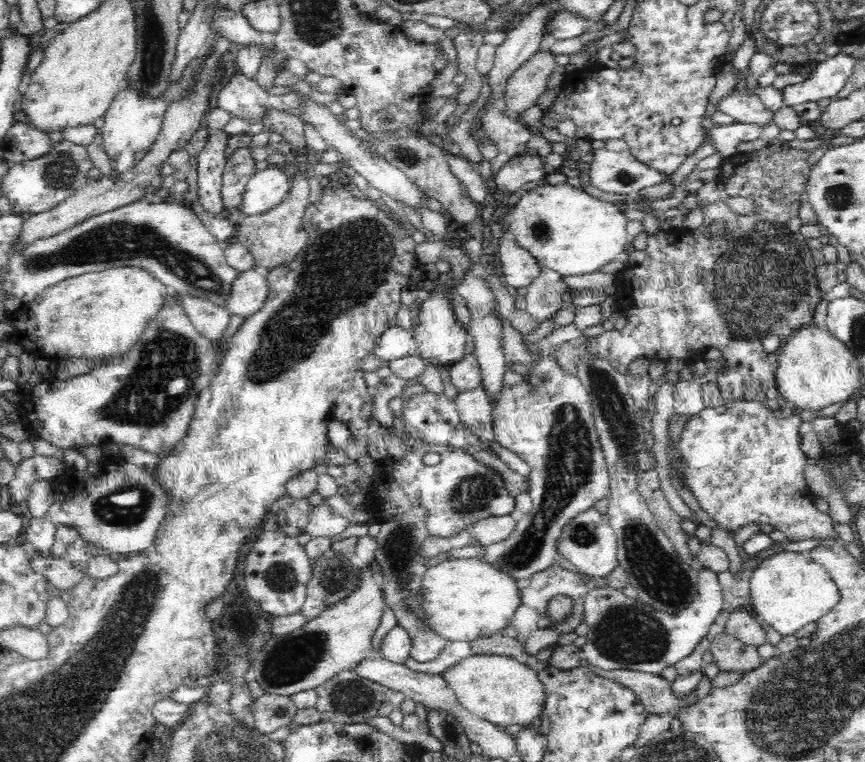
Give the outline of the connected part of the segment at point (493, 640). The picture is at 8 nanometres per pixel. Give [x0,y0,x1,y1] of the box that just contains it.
[469,633,545,671]

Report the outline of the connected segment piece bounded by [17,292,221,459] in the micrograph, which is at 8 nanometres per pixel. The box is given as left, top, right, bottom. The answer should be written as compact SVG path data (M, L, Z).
M170 292L164 297L160 308L146 320L142 334L126 352L100 358L97 366L88 374L68 380L56 378L53 382L42 380L24 391L24 398L17 409L19 420L29 433L60 449L100 446L102 442L116 443L119 446L130 444L163 459L184 438L200 391L210 386L211 380L219 371L220 356L221 353L214 350L211 342L195 329L180 294Z

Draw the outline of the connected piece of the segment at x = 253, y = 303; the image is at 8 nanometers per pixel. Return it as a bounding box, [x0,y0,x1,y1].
[227,268,270,318]

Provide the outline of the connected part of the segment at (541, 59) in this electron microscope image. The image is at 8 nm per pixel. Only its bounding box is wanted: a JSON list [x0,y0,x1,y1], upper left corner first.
[502,49,558,121]

